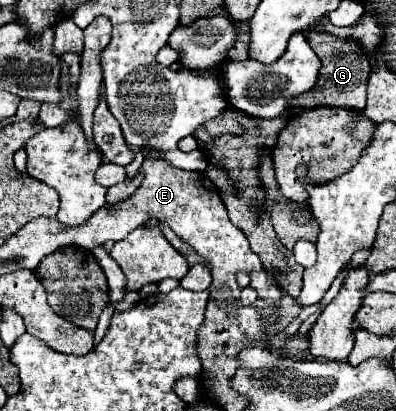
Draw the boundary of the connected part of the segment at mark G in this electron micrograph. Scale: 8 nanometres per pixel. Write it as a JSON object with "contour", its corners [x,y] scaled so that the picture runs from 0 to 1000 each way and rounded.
{"contour":[[[785,75],[775,85],[775,100],[790,114],[790,124],[801,129],[801,139],[811,144],[806,187],[785,221],[730,241],[730,265],[740,275],[770,270],[770,265],[795,265],[795,260],[861,260],[861,265],[917,270],[922,231],[927,231],[927,192],[937,178],[937,158],[932,158],[922,124],[896,100],[856,95],[846,85],[806,80],[806,75]]]}

